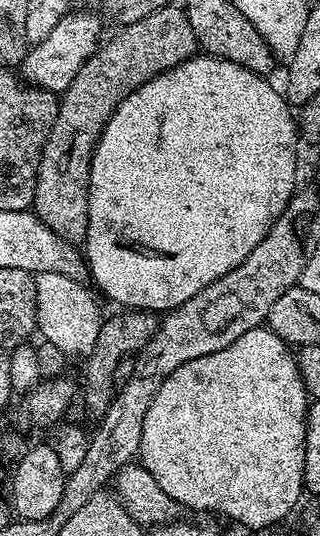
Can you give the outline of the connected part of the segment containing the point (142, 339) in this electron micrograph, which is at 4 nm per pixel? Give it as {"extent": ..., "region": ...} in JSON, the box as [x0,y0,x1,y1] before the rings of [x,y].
{"extent":[80,310,159,419],"region":[[[121,310],[118,314],[107,316],[101,325],[96,337],[95,346],[84,359],[84,385],[80,387],[80,401],[83,401],[85,409],[101,419],[106,414],[111,400],[114,398],[116,386],[114,383],[116,367],[122,361],[135,356],[150,341],[152,335],[158,330],[159,316],[151,310]]]}

